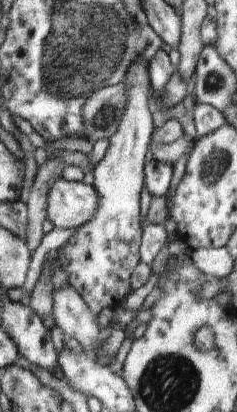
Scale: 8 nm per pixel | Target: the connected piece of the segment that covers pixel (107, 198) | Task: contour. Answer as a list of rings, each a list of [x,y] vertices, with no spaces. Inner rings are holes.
[[[143,55],[137,57],[130,65],[123,79],[126,85],[126,108],[117,126],[117,131],[110,137],[106,154],[92,169],[94,181],[92,186],[98,195],[98,210],[94,216],[79,226],[75,234],[59,249],[60,261],[68,275],[68,283],[86,301],[89,311],[97,316],[102,309],[123,306],[130,288],[131,273],[140,262],[140,243],[142,240],[141,211],[139,210],[140,193],[143,191],[144,165],[150,157],[153,121],[148,106],[152,91],[148,74],[148,61]]]

